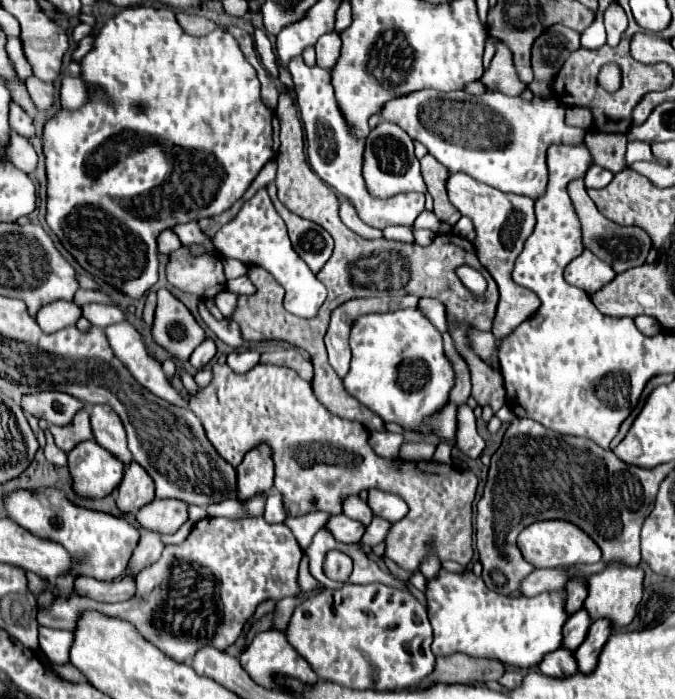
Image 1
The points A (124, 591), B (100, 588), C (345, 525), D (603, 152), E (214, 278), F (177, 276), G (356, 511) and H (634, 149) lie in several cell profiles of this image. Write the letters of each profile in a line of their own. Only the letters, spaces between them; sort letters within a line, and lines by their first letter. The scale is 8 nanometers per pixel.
A B
C
D
E F
G
H

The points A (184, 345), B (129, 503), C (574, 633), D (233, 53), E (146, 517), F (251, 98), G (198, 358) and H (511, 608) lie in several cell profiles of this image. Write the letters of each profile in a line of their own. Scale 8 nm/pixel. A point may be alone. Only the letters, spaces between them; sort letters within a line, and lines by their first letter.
A
B
C
D F
E
G
H

